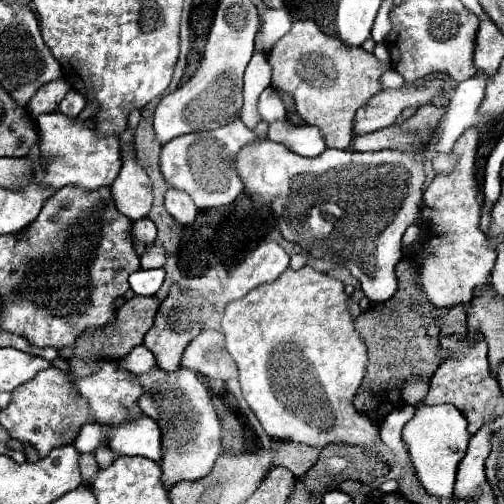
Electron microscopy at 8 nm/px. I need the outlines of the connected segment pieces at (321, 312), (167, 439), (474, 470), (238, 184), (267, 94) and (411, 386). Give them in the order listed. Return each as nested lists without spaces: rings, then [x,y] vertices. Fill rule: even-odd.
[[[311,266],[299,270],[287,268],[275,282],[253,288],[247,296],[225,308],[223,334],[227,338],[227,352],[239,366],[243,396],[271,438],[293,440],[315,448],[323,448],[331,442],[357,444],[373,448],[385,464],[393,466],[393,456],[381,444],[377,426],[353,406],[353,396],[367,368],[367,346],[353,326],[343,282]]]
[[[153,368],[151,372],[135,378],[145,390],[145,396],[139,400],[139,408],[159,424],[163,434],[161,468],[165,488],[171,488],[179,480],[199,480],[207,476],[221,454],[221,424],[207,386],[187,368],[179,368],[175,372]]]
[[[493,422],[483,424],[483,428],[471,436],[467,454],[459,464],[457,482],[455,482],[455,496],[463,500],[473,500],[481,494],[481,484],[485,482],[485,460],[491,452],[491,436],[493,436]]]
[[[235,120],[211,132],[183,134],[163,144],[159,168],[167,184],[171,188],[187,192],[199,210],[227,206],[243,190],[243,180],[237,174],[235,158],[239,150],[253,140],[255,140],[255,134],[241,120]],[[189,146],[191,146],[191,154],[189,154]]]
[[[265,88],[265,92],[261,94],[261,100],[259,100],[259,114],[261,114],[261,120],[267,122],[267,124],[285,118],[283,102],[281,102],[281,98],[277,96],[277,92],[275,92],[273,88]]]
[[[421,378],[409,380],[409,382],[405,384],[405,388],[403,388],[403,398],[405,398],[405,402],[407,402],[407,404],[417,404],[417,402],[421,402],[423,396],[427,396],[427,388],[429,388],[429,384],[427,384],[425,380],[421,380]]]

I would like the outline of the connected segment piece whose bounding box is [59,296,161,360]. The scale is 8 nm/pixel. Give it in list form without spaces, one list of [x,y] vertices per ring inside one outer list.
[[[135,296],[131,300],[127,300],[121,310],[117,312],[117,318],[115,322],[107,324],[105,328],[99,328],[99,330],[91,330],[91,332],[85,332],[77,338],[75,346],[73,348],[65,348],[61,350],[61,358],[63,360],[69,360],[73,356],[77,358],[93,358],[93,356],[103,356],[103,358],[115,358],[115,360],[121,360],[121,356],[127,356],[135,346],[143,344],[143,338],[145,334],[149,332],[149,328],[153,326],[153,318],[155,318],[155,312],[159,308],[159,298],[155,296]]]

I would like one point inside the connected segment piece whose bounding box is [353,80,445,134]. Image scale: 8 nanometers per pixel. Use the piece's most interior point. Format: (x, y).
(381, 111)

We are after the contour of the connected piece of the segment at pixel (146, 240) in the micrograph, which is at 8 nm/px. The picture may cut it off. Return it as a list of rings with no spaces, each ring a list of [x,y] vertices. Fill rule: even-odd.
[[[141,218],[131,226],[131,238],[141,244],[151,244],[157,238],[157,226],[149,218]]]

